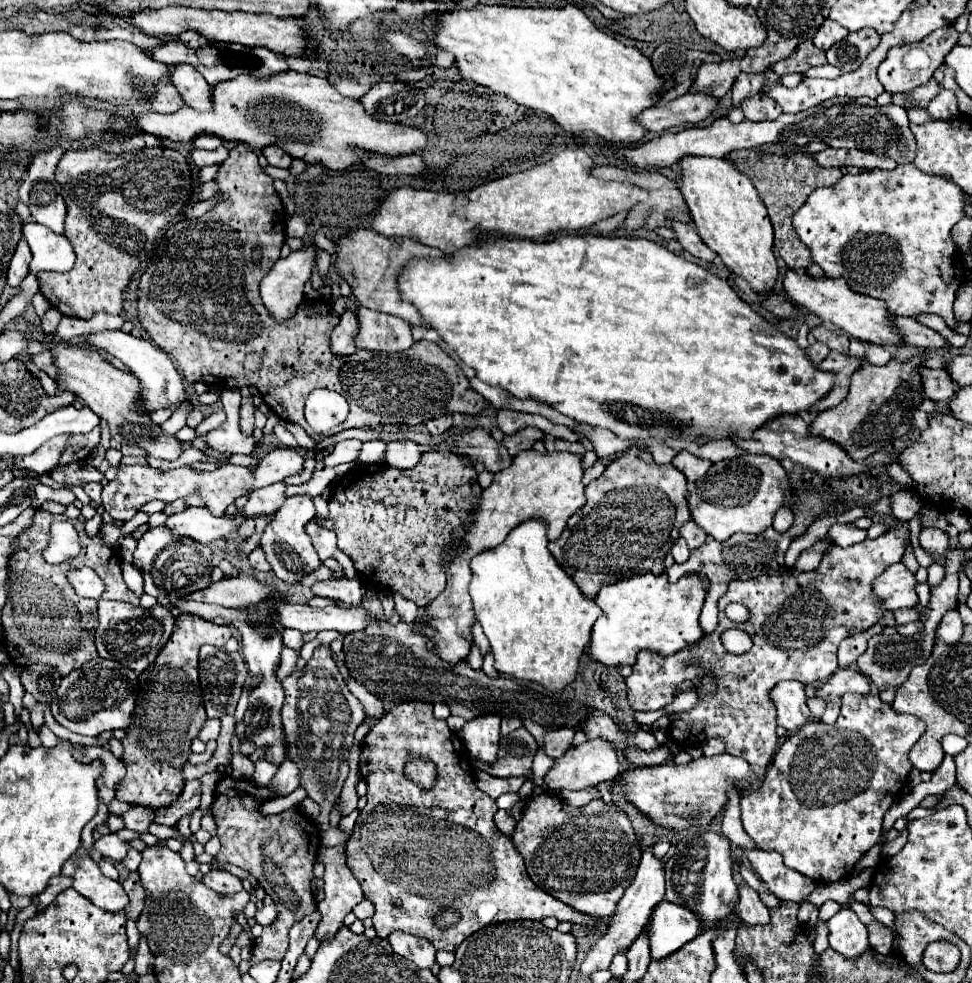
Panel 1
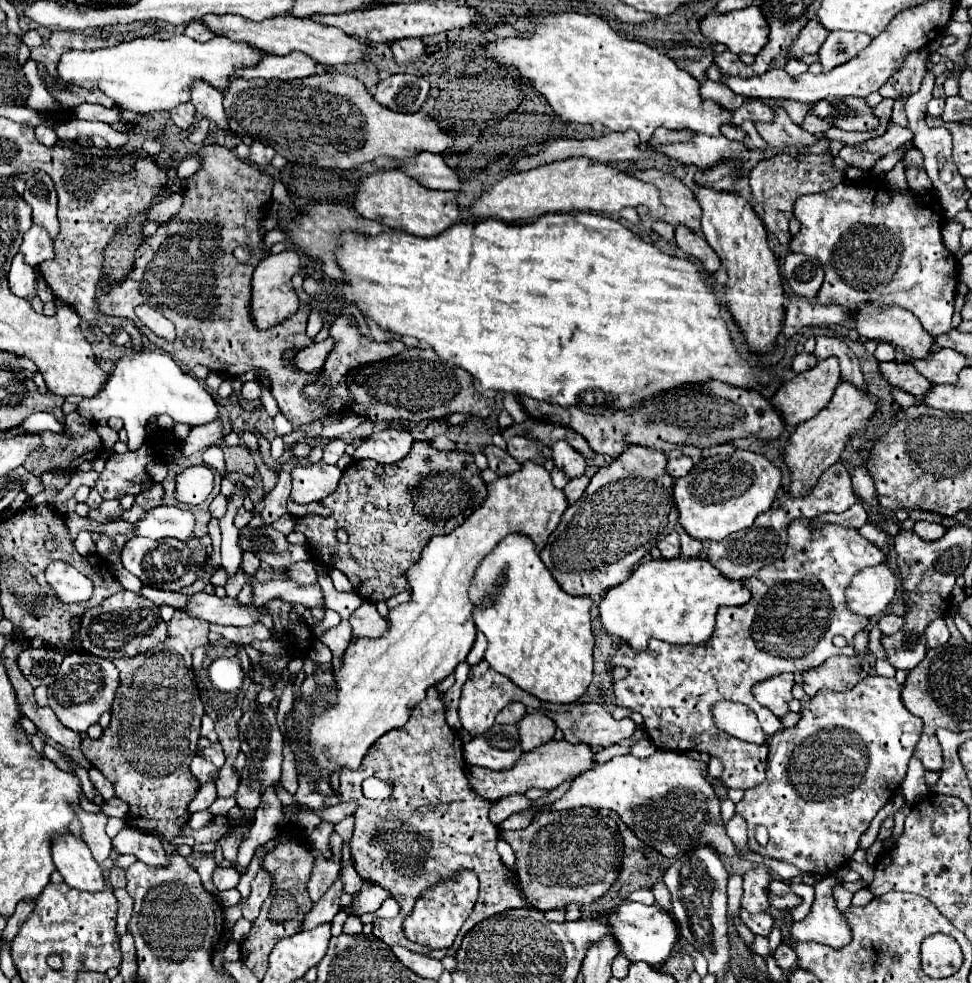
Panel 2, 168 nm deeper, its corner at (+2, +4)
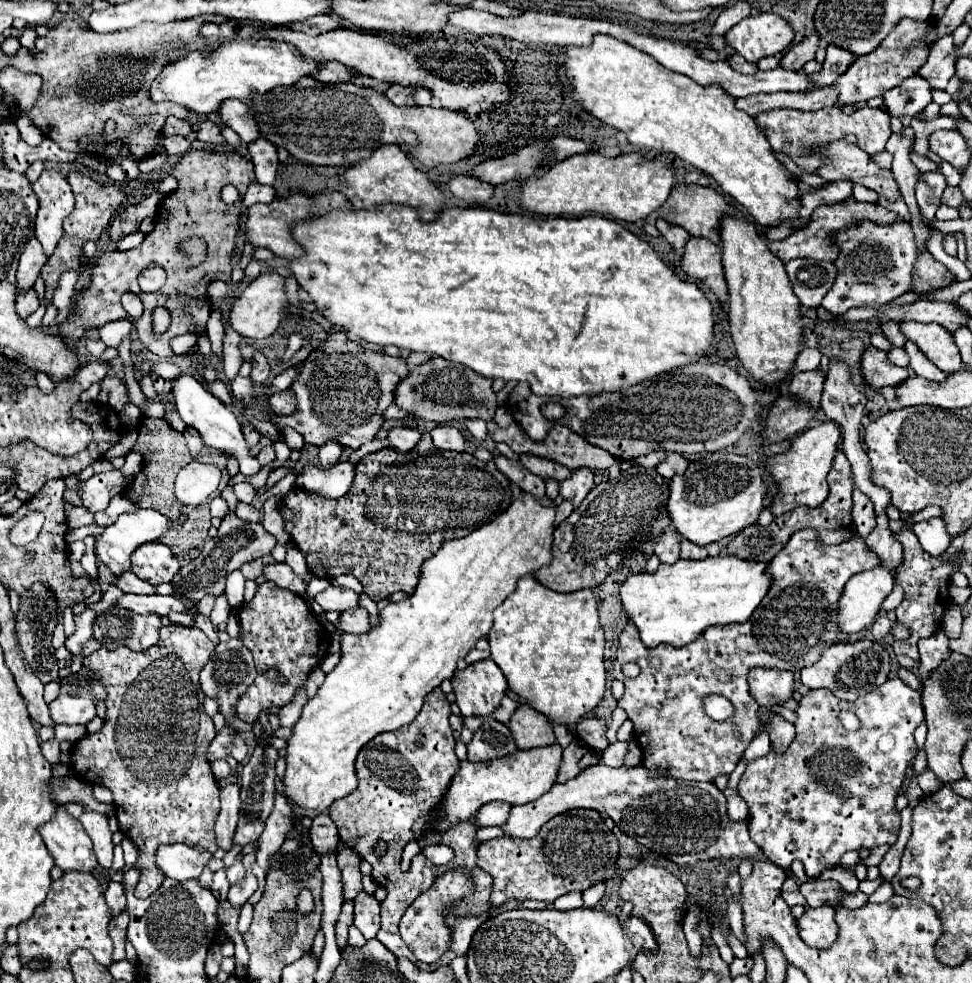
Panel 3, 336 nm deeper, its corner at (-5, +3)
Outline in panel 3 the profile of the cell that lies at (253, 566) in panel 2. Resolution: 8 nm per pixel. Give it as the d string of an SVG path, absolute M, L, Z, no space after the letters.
M254 559L254 561L246 563L246 565L242 565L240 571L242 571L242 575L244 575L246 579L256 579L258 575L262 575L262 567L264 567L262 559Z

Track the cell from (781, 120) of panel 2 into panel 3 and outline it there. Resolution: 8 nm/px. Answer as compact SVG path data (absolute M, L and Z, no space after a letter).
M840 139L838 143L824 147L822 153L828 157L828 161L818 175L828 183L848 179L876 191L878 197L884 197L890 203L900 197L900 189L892 171L878 167L866 153L862 153L858 145Z

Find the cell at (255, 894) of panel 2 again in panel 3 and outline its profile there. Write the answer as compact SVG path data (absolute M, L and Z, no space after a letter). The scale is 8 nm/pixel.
M276 791L274 793L274 809L272 809L270 817L266 819L266 829L258 841L260 851L256 855L256 861L264 871L270 869L270 857L282 847L286 833L292 829L290 813L292 813L292 809L288 807L286 797Z

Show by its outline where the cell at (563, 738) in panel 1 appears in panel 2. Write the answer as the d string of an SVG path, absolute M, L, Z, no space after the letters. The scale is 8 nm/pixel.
M527 714L519 722L519 732L521 732L521 748L523 752L531 752L547 742L553 740L557 732L557 724L541 714Z

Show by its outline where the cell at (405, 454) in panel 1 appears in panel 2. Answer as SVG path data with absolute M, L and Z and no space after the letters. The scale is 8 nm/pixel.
M383 430L375 432L367 438L367 442L355 450L355 460L373 458L379 464L395 464L403 460L413 446L413 436L409 432L397 432L397 430Z

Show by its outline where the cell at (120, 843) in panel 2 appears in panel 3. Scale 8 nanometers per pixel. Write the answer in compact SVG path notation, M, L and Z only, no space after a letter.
M176 843L160 847L156 863L166 877L172 877L176 881L186 881L186 879L198 879L204 867L208 865L210 857L212 857L210 853L198 853L188 845Z

